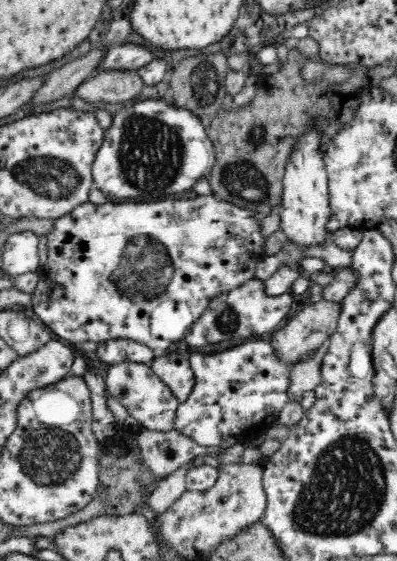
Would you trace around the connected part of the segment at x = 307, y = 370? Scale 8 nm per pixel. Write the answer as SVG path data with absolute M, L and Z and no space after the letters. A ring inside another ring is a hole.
M327 341L315 356L310 356L306 362L300 362L300 364L296 364L294 368L290 369L289 399L301 402L302 394L306 390L315 390L316 386L320 384L321 357L326 353L328 344Z

